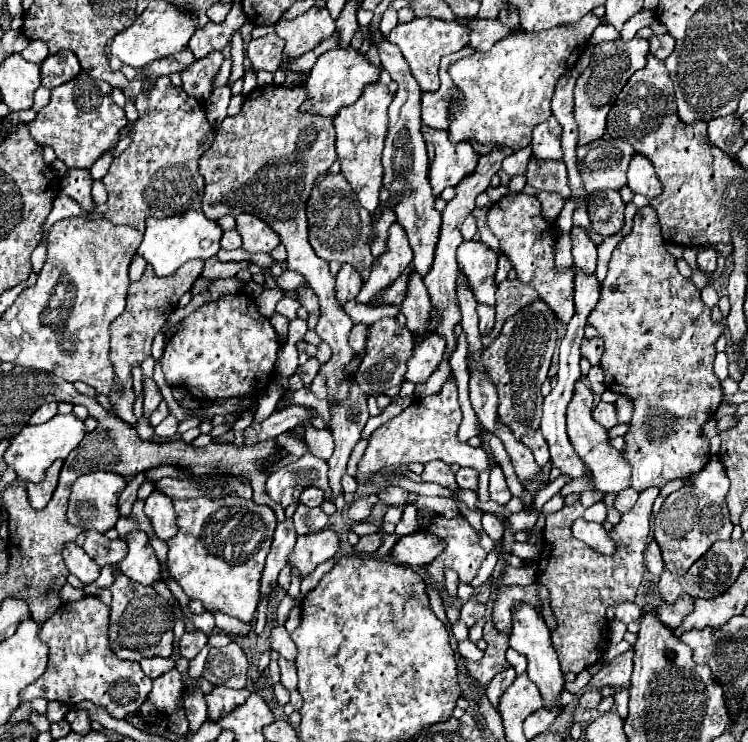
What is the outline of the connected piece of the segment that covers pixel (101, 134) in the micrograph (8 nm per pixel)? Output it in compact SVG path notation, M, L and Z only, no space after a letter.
M82 72L68 84L52 90L50 104L38 112L36 120L30 122L28 128L32 138L42 146L54 148L56 156L68 168L90 170L102 154L118 144L120 130L126 128L126 124L128 120L124 110L112 100L112 86Z

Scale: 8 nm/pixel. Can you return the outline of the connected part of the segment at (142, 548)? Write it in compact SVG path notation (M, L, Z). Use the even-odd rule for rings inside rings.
M132 530L124 536L128 544L126 558L118 564L120 570L134 582L150 586L154 580L160 580L160 564L148 542L146 532Z

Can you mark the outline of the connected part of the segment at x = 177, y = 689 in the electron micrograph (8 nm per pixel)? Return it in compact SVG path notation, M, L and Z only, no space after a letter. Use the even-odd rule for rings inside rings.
M170 670L154 680L154 688L148 694L148 700L158 708L160 714L172 714L182 700L182 680L178 670Z

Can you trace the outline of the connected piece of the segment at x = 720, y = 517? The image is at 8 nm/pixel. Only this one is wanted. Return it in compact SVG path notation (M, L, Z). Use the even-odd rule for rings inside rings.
M712 458L702 472L690 476L692 486L672 492L654 520L654 540L662 550L666 570L672 574L686 574L690 566L718 540L730 540L732 522L728 518L726 494L730 488L724 466L718 458Z

